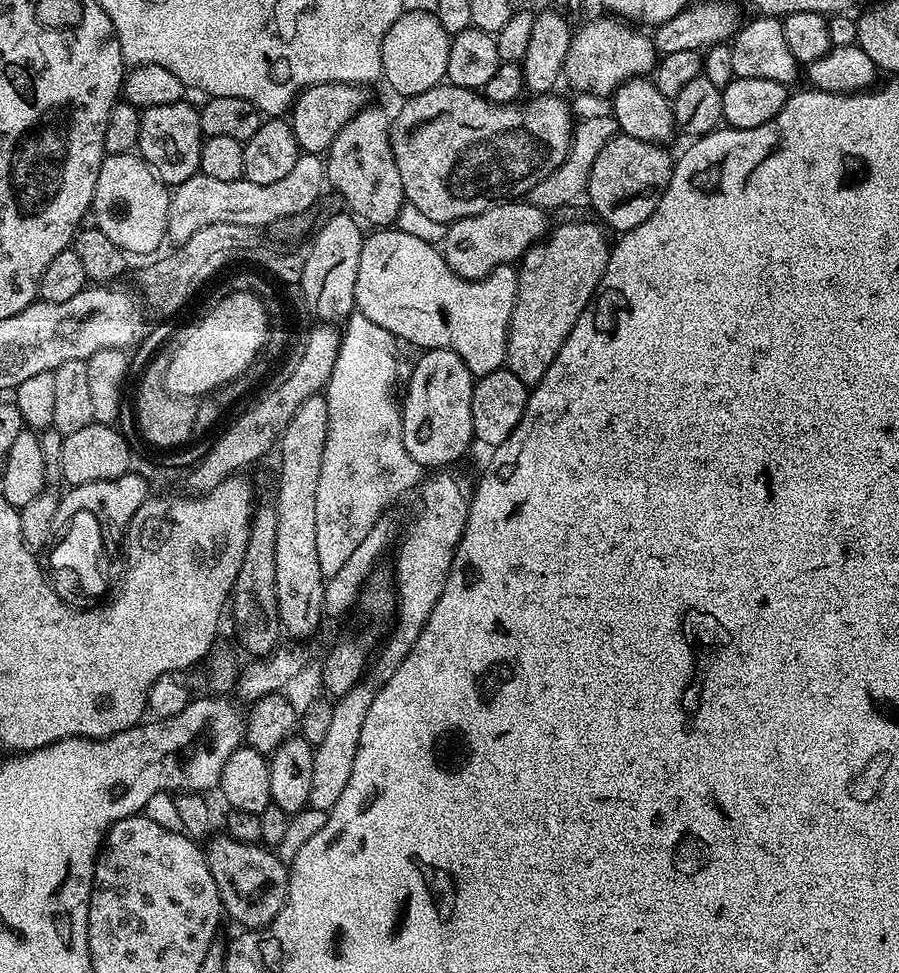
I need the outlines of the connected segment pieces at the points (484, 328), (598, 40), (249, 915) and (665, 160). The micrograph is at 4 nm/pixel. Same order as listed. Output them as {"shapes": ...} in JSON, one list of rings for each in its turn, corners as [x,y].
{"shapes":[[[[395,226],[365,235],[358,280],[354,282],[355,311],[382,326],[397,341],[409,340],[416,350],[449,348],[479,378],[505,367],[508,327],[514,314],[517,269],[500,264],[481,280],[463,280],[444,261],[443,251]]],[[[605,17],[592,20],[573,33],[562,74],[576,89],[607,97],[626,81],[649,75],[658,63],[658,53],[651,35],[646,36],[642,33],[645,31],[621,19]]],[[[227,834],[207,837],[204,856],[214,874],[214,886],[218,886],[223,911],[244,930],[264,928],[280,913],[288,897],[289,865],[280,861],[273,849],[260,844],[238,842]]],[[[617,134],[606,142],[594,159],[586,200],[591,211],[595,215],[597,212],[601,216],[599,219],[609,229],[612,227],[616,234],[634,230],[634,226],[642,226],[642,222],[654,214],[654,206],[658,206],[672,177],[674,156],[668,150],[663,144],[651,144],[642,138]]]]}

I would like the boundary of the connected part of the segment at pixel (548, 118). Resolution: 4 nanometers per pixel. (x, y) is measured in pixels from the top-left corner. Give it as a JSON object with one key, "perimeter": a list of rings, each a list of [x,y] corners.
{"perimeter":[[[447,82],[439,84],[437,88],[426,90],[426,94],[407,97],[401,103],[404,105],[397,110],[396,116],[394,112],[390,120],[394,162],[398,166],[398,174],[402,174],[402,190],[404,191],[405,201],[418,206],[418,210],[422,210],[422,214],[427,214],[429,218],[434,218],[434,222],[447,226],[456,220],[470,218],[474,214],[482,214],[493,204],[507,201],[509,198],[523,197],[530,192],[532,187],[538,186],[552,171],[555,171],[563,164],[568,152],[571,150],[574,117],[572,118],[572,112],[568,109],[567,102],[559,100],[556,94],[536,94],[528,99],[532,100],[526,101],[527,99],[525,99],[523,102],[515,104],[495,104],[490,102],[479,91],[470,88],[459,88]]]}

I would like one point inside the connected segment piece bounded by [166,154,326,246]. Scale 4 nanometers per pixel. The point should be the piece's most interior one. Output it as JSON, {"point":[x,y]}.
{"point":[205,201]}

